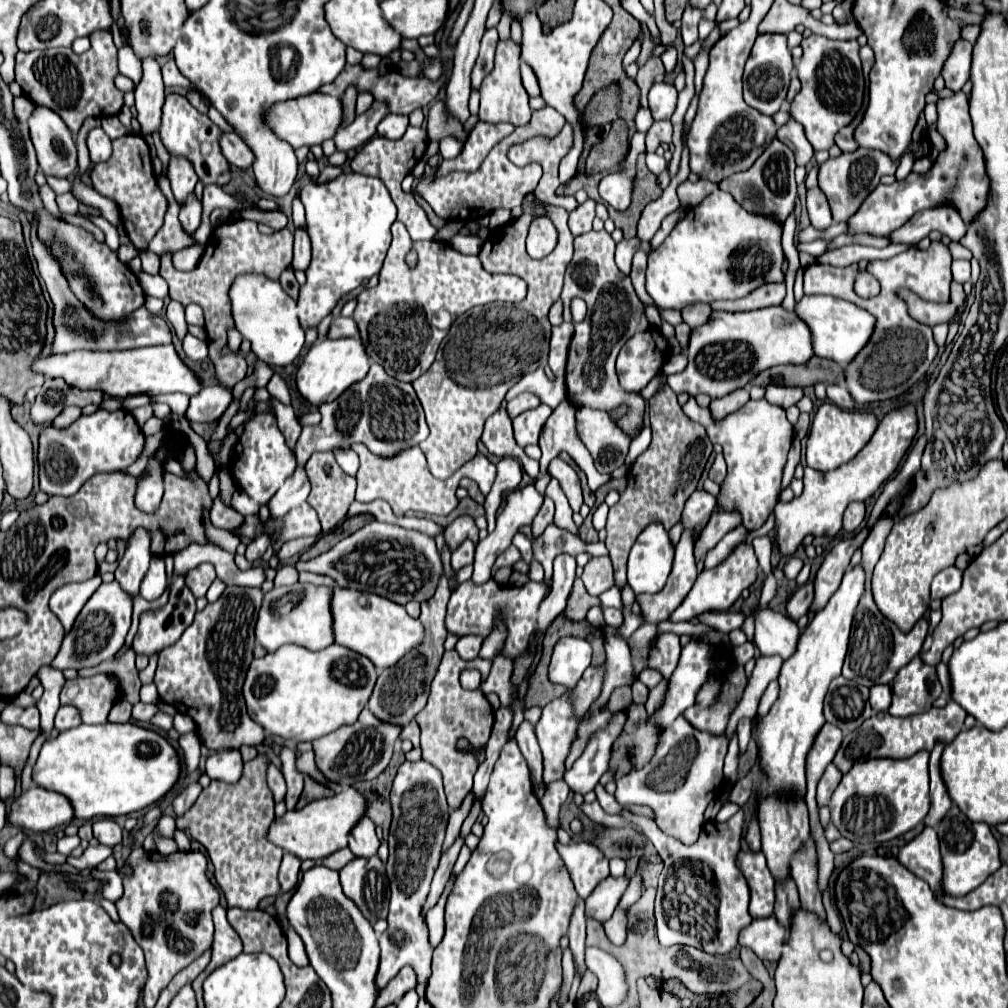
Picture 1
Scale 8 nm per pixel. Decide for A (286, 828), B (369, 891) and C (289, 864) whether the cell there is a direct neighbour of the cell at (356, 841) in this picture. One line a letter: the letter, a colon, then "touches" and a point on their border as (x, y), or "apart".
A: touches (354, 827)
B: touches (366, 857)
C: apart

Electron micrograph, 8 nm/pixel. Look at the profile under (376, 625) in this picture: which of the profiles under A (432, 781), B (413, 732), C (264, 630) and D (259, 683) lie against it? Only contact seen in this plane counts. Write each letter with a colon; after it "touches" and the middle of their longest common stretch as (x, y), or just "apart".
A: apart
B: apart
C: touches (331, 614)
D: touches (359, 653)

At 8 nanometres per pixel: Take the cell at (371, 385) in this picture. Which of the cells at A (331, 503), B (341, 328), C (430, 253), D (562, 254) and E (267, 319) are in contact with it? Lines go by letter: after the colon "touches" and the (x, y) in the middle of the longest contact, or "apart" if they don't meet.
A: touches (317, 451)
B: apart
C: touches (388, 374)
D: touches (423, 412)
E: apart

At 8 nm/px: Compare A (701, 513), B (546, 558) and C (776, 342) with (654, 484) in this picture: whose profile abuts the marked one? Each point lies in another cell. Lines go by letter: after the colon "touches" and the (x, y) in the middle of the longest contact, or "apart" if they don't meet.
A: touches (685, 503)
B: touches (606, 547)
C: touches (671, 389)

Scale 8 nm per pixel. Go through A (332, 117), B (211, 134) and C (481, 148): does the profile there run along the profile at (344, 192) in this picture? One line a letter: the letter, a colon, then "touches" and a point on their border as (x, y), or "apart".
A: apart
B: apart
C: apart

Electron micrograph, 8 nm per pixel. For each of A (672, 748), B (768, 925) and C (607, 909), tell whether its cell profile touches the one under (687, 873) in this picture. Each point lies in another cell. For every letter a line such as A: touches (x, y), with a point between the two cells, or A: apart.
A: touches (677, 837)
B: touches (741, 931)
C: apart

